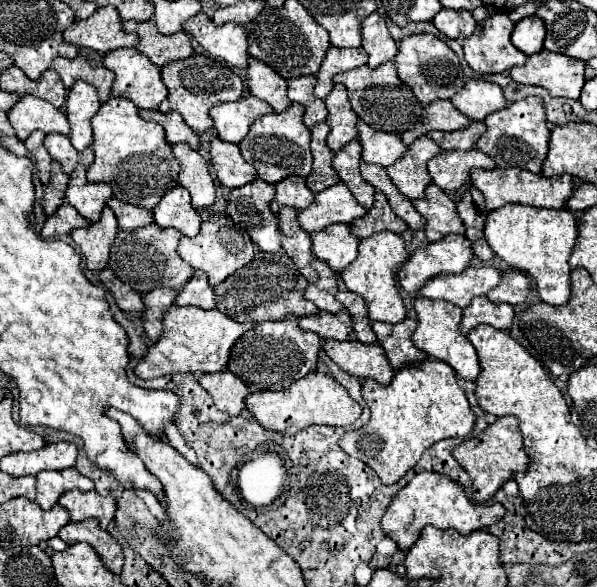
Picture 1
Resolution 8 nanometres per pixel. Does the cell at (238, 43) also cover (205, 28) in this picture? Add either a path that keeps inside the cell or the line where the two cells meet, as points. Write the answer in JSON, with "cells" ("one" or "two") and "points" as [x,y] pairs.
{"cells":"one","points":[[226,34]]}

